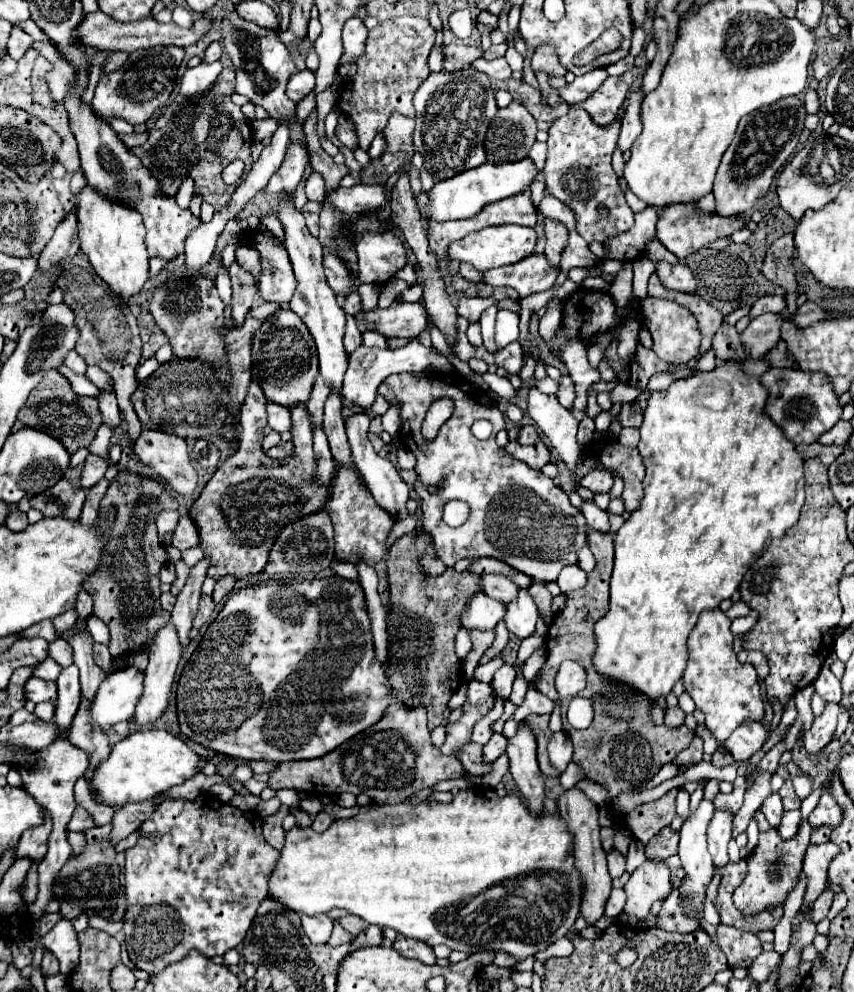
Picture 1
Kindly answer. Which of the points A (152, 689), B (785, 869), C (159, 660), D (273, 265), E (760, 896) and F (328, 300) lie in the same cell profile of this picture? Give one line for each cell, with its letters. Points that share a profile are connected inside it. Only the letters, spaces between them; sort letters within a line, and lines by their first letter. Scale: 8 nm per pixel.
A C
B E
D
F

